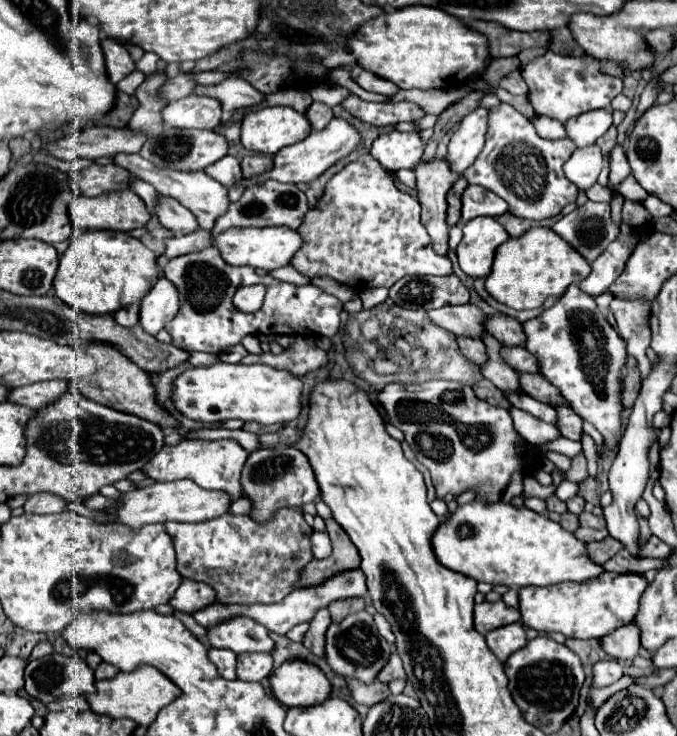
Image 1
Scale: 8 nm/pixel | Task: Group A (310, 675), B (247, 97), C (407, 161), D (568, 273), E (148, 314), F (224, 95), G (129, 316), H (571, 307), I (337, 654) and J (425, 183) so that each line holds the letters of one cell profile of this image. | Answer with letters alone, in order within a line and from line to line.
A
B F
C
D
E
G
H
I
J

